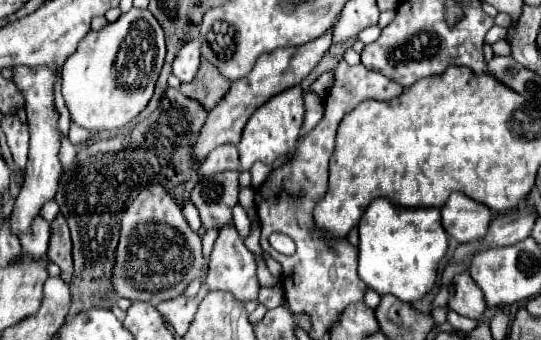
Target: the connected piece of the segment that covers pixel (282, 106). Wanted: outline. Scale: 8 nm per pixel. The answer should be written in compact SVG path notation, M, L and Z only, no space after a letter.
M299 85L285 89L277 95L273 95L267 103L263 103L255 111L255 115L247 121L241 143L237 145L241 167L245 171L249 171L255 161L273 165L279 157L285 157L299 139L299 133L303 127L303 115L305 115L305 101L303 101L303 89Z

